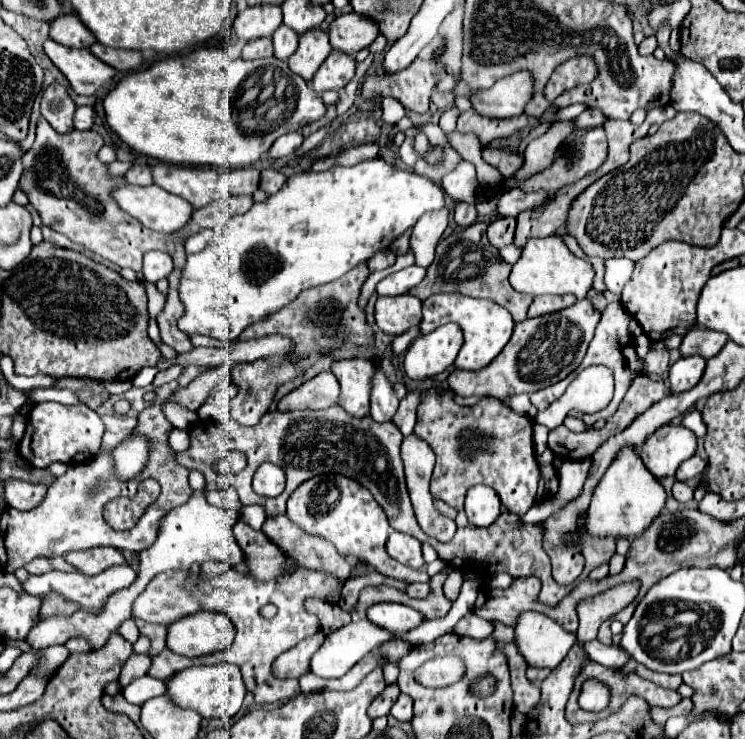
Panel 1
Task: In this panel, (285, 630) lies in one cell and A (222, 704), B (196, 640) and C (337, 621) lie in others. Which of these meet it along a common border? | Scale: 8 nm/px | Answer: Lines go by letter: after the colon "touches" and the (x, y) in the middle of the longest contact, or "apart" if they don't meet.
A: touches (240, 673)
B: touches (207, 610)
C: touches (312, 613)

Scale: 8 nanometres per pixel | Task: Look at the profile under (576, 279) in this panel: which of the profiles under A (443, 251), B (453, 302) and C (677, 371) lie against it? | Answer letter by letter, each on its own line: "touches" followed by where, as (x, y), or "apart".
A: touches (514, 288)
B: apart
C: apart

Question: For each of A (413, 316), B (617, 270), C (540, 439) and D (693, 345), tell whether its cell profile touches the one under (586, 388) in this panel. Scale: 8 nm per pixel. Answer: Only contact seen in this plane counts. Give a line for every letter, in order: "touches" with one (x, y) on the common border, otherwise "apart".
A: apart
B: apart
C: touches (542, 424)
D: apart

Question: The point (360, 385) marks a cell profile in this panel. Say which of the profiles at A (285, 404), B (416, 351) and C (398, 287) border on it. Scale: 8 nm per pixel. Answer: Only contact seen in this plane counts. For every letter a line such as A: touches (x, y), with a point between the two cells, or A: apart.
A: touches (338, 383)
B: apart
C: apart

